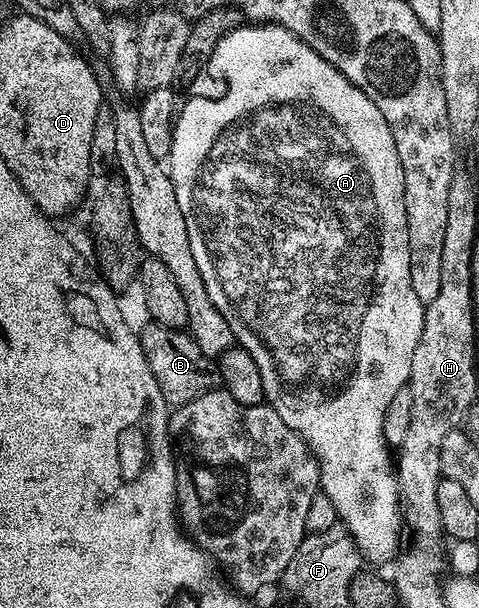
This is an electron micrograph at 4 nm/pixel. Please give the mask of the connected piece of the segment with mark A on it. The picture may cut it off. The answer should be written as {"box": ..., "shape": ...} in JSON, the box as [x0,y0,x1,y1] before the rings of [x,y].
{"box":[166,24,425,563],"shape":[[[271,24],[239,26],[234,32],[230,32],[230,36],[226,36],[226,40],[222,40],[218,51],[219,62],[221,72],[228,77],[228,91],[221,98],[192,98],[185,106],[183,103],[179,107],[176,125],[172,128],[170,156],[166,159],[166,169],[174,184],[174,196],[178,196],[178,208],[182,208],[182,216],[186,216],[186,232],[190,232],[190,249],[194,252],[194,261],[198,264],[198,272],[202,272],[202,280],[206,280],[206,292],[210,292],[210,300],[216,305],[218,312],[222,312],[222,316],[226,316],[226,324],[230,324],[233,339],[239,345],[244,346],[250,352],[250,356],[254,356],[254,360],[258,364],[258,372],[262,376],[267,405],[271,406],[274,412],[278,412],[278,416],[282,416],[282,420],[287,426],[294,432],[298,432],[298,436],[312,449],[312,455],[320,463],[320,490],[326,496],[330,496],[330,504],[334,504],[336,517],[348,530],[348,537],[356,541],[357,548],[360,549],[361,555],[367,561],[369,558],[372,562],[390,561],[389,563],[391,563],[397,557],[398,551],[396,552],[396,549],[400,546],[402,491],[393,455],[392,458],[388,455],[390,447],[388,441],[384,439],[384,413],[386,408],[390,408],[390,400],[394,400],[394,396],[398,396],[398,392],[408,386],[414,348],[418,348],[418,340],[422,336],[424,327],[425,303],[418,300],[418,295],[414,293],[414,288],[410,284],[410,236],[406,228],[402,160],[398,160],[398,148],[394,144],[390,124],[386,124],[386,116],[382,116],[382,112],[378,112],[374,100],[370,100],[370,96],[366,96],[366,92],[362,92],[350,80],[346,80],[346,76],[342,76],[342,72],[338,72],[338,68],[334,68],[329,62],[322,60],[322,56],[318,56],[318,52],[314,52],[314,48],[310,48],[298,36],[294,36],[294,32],[281,26]]]}

